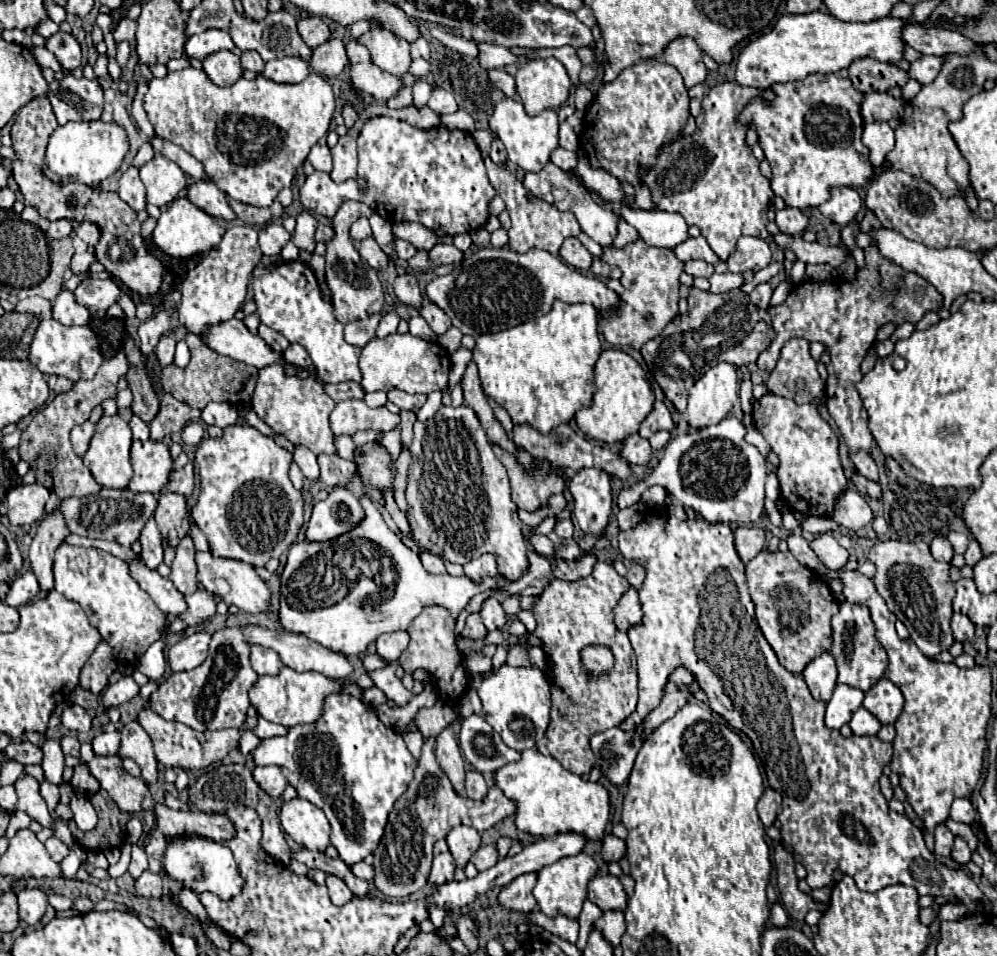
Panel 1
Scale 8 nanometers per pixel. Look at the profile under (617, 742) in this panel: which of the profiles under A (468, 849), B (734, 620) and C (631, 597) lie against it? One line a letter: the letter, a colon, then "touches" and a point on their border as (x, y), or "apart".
A: apart
B: touches (626, 730)
C: apart

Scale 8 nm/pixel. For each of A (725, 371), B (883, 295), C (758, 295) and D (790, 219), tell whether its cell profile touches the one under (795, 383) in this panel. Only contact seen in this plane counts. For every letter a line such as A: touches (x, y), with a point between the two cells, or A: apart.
A: apart
B: touches (783, 346)
C: apart
D: apart

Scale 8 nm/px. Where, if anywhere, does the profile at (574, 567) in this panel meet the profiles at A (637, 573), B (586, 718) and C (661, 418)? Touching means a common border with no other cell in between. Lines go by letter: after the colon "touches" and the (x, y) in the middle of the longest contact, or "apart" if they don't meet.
A: apart
B: touches (579, 578)
C: apart

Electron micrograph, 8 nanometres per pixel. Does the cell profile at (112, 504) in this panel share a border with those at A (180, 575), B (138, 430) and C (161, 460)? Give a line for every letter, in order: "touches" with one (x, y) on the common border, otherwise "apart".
A: apart
B: apart
C: touches (142, 492)

